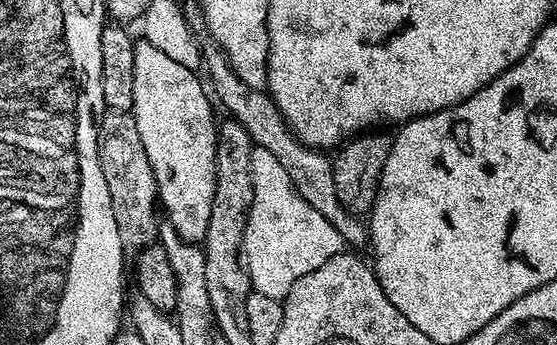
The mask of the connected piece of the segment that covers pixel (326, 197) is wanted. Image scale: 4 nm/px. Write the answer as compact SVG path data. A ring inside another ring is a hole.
M213 42L207 43L207 45L207 48L202 52L202 60L206 63L206 72L210 75L211 82L214 83L213 99L217 101L220 108L220 103L222 103L222 108L226 111L225 115L240 122L240 126L244 126L244 130L248 130L248 134L254 139L255 145L269 150L276 158L276 162L280 162L280 166L284 166L284 170L288 174L292 186L300 194L300 198L304 198L304 202L308 202L308 206L312 206L312 210L320 210L320 214L324 214L324 218L328 218L328 222L332 222L332 226L336 226L343 245L354 250L365 249L368 244L367 225L361 215L354 215L345 209L341 205L340 199L337 198L331 157L325 151L301 144L291 132L290 127L286 125L286 120L269 95L265 91L252 89L247 83L242 82L229 64L226 53Z

